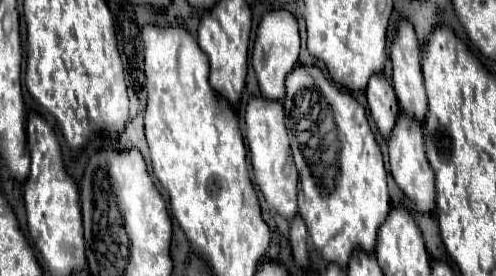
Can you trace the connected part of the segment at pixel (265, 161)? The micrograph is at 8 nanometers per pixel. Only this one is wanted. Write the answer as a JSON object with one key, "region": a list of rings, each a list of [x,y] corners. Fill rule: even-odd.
{"region":[[[251,97],[245,113],[247,123],[247,145],[251,151],[251,163],[255,171],[255,181],[261,187],[267,203],[291,221],[297,215],[297,169],[291,157],[289,135],[285,127],[285,109],[279,101],[267,101],[265,97]]]}

